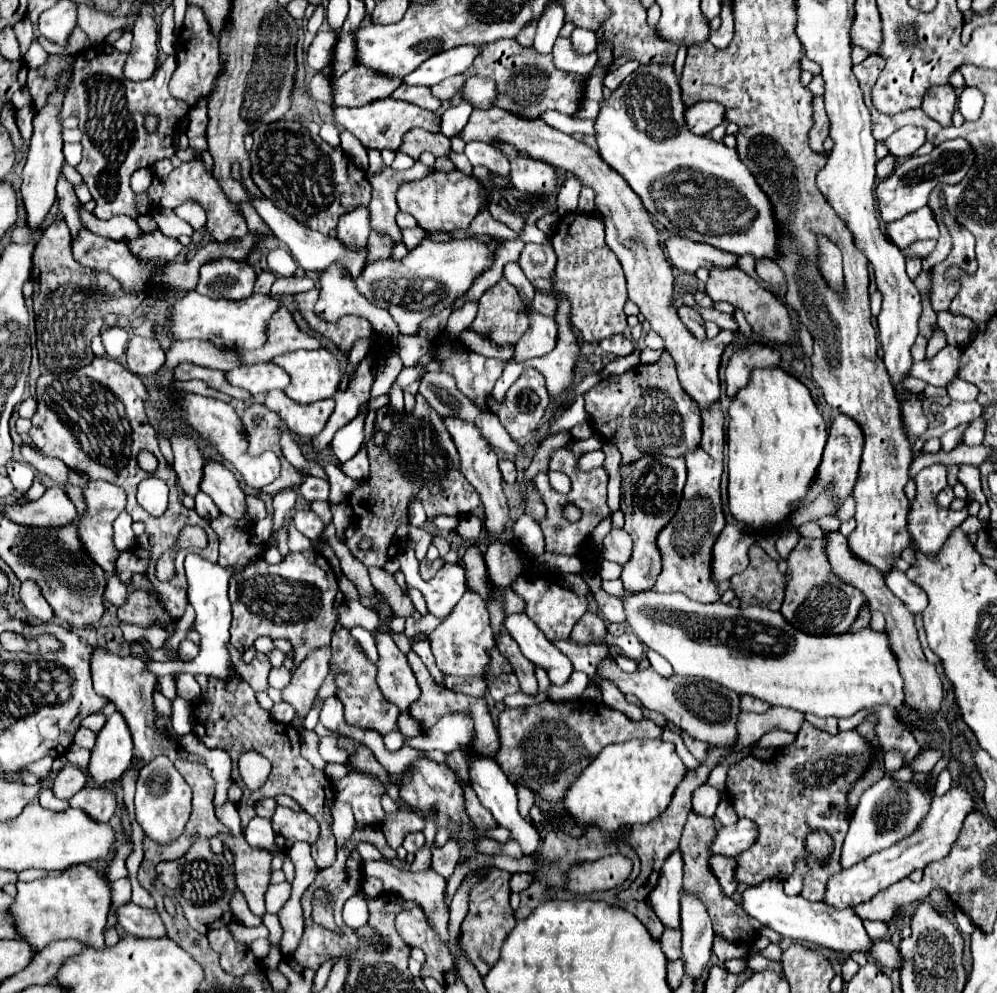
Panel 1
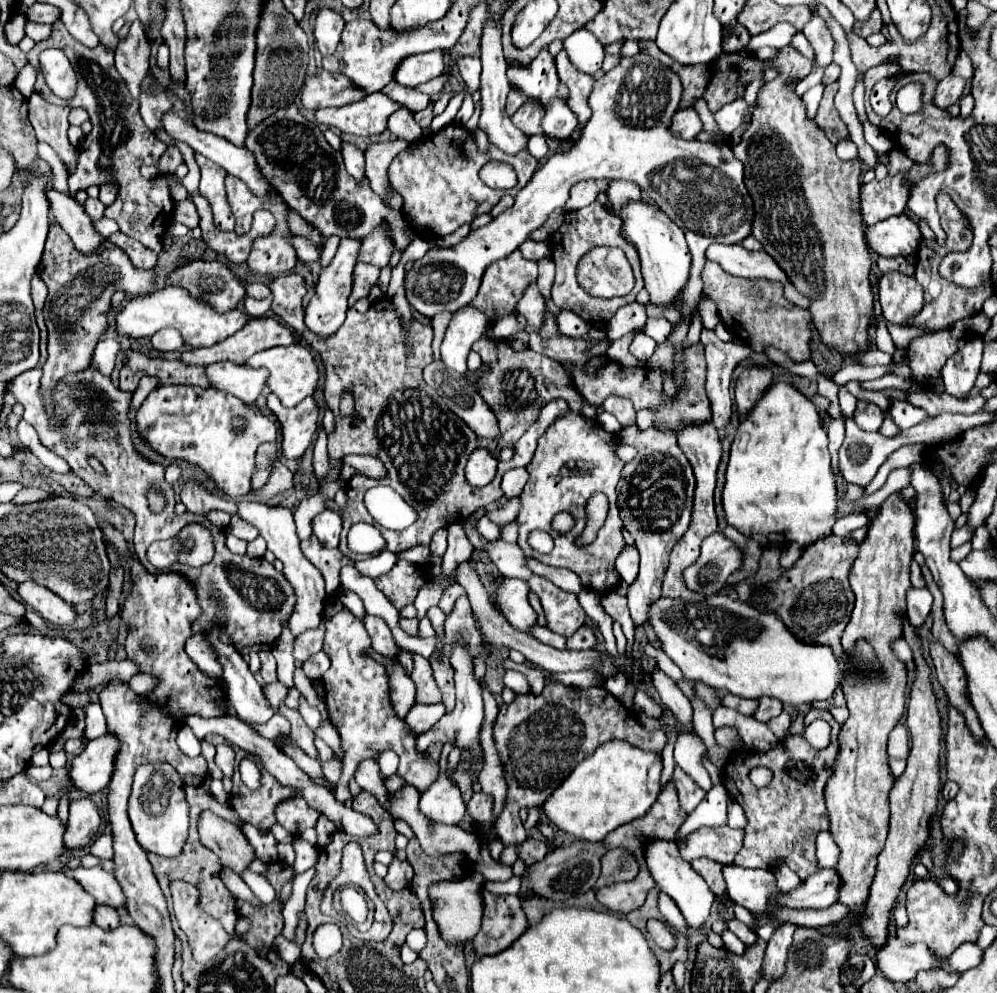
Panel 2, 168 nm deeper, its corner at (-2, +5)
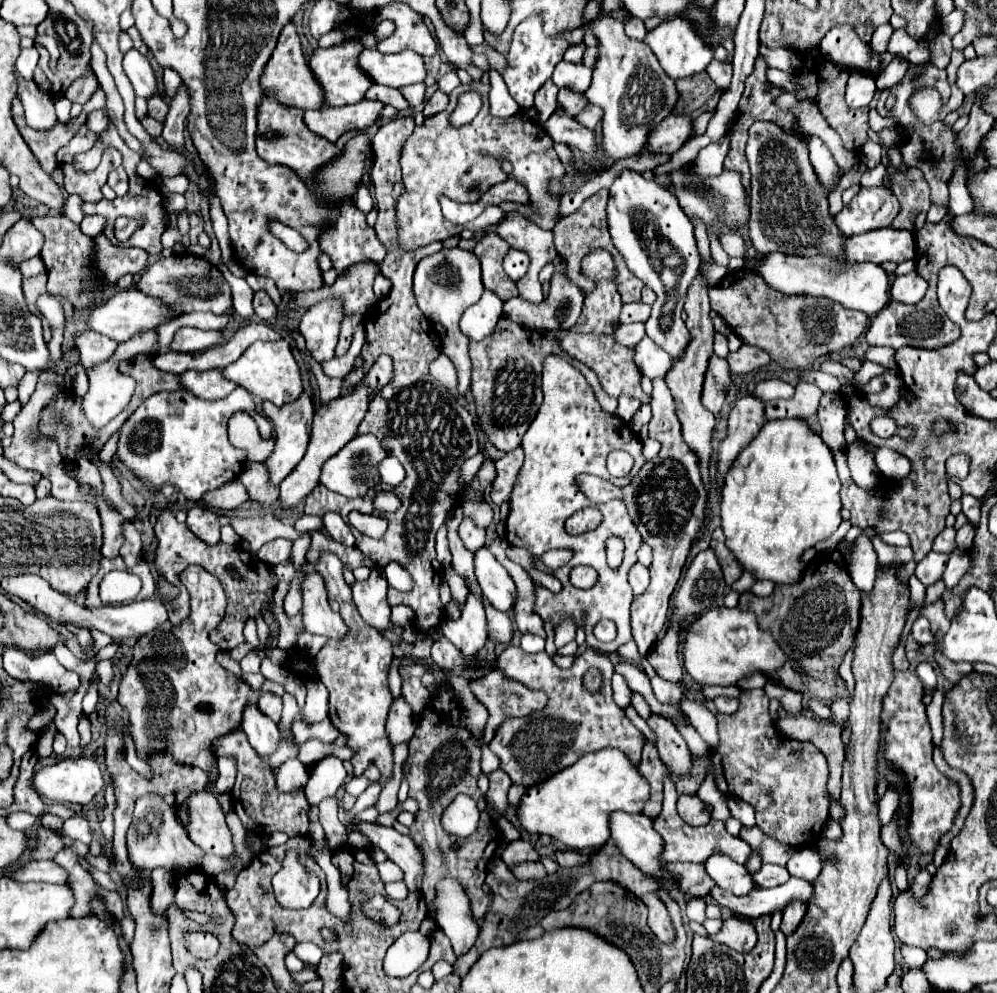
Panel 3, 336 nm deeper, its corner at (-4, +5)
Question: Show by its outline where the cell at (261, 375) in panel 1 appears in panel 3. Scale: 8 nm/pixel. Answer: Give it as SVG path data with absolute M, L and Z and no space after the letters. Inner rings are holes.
M188 370L180 376L180 382L186 390L190 390L192 394L196 394L202 400L220 400L226 398L236 384L228 382L222 374L222 370Z

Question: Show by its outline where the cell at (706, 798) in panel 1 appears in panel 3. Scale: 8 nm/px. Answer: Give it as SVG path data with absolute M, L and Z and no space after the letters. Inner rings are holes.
M654 676L650 682L652 682L652 688L654 688L656 698L658 698L660 702L668 702L668 706L676 706L676 708L680 710L680 714L684 716L686 726L690 726L688 716L682 712L682 706L680 706L680 698L682 698L682 688L680 688L680 684L662 680L662 678L658 678L658 676Z

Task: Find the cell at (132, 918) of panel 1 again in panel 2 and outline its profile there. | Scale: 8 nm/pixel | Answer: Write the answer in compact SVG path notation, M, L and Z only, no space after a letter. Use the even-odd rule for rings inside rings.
M102 866L94 868L62 868L62 872L70 878L74 878L90 896L94 896L96 904L106 904L114 908L124 908L126 902L122 898L122 888L118 886L116 878L106 872Z

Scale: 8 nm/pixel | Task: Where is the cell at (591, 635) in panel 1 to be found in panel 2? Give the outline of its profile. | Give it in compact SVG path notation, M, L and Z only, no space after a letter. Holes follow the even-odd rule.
M580 626L566 642L566 648L568 650L586 650L586 648L592 648L596 644L596 636L594 636L594 630L590 626Z

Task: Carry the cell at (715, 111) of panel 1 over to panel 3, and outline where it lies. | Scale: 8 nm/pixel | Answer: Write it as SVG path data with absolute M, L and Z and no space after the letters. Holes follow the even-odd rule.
M670 114L650 132L648 150L656 154L674 154L692 134L692 118L684 118L684 114Z

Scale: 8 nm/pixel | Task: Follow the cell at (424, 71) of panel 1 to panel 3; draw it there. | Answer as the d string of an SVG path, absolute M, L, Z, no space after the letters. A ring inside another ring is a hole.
M366 48L360 54L360 66L370 74L376 84L404 88L426 80L424 58L412 50L400 54L382 54L376 48Z

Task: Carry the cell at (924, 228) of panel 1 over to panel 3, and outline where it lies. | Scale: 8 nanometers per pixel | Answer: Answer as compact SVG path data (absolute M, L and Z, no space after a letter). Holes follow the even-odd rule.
M892 226L870 230L864 234L856 234L846 238L844 254L850 264L854 262L904 262L914 258L916 242L914 234L908 230L896 230Z

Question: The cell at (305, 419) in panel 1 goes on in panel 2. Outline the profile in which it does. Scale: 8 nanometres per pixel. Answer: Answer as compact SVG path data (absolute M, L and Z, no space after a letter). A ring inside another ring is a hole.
M270 394L266 406L282 428L282 456L288 460L302 458L318 428L318 406L314 398L306 398L294 408L284 408L278 398Z

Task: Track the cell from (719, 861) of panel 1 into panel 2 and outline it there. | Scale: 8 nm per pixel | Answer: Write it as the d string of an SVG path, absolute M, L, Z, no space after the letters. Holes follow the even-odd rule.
M698 858L698 860L692 860L690 864L706 880L708 888L716 896L722 896L726 892L726 884L724 884L724 878L722 878L722 864L708 860L708 858Z

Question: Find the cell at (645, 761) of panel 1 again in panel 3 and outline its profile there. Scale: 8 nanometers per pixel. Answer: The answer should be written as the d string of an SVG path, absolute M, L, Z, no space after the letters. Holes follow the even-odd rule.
M608 748L598 750L596 754L584 754L584 758L564 768L560 774L554 774L546 782L528 788L520 800L518 818L522 830L526 830L528 834L548 834L572 850L598 848L610 838L610 814L618 810L628 814L642 814L644 802L648 802L648 794L648 780L640 774L638 766L632 764L622 750Z

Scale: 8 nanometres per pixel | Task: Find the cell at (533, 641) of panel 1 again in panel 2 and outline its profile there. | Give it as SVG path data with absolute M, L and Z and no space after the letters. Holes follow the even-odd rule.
M494 578L494 606L506 616L506 620L522 630L528 632L532 624L536 624L536 612L528 602L528 584L518 578Z

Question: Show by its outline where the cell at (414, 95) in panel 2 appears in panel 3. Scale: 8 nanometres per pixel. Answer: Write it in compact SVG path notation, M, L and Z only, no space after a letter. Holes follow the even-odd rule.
M374 84L368 92L366 92L368 100L380 100L384 104L394 106L398 112L406 112L410 108L410 104L406 102L406 98L402 96L400 90L390 88L390 86L382 86L382 84Z

